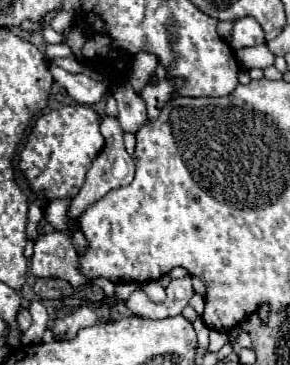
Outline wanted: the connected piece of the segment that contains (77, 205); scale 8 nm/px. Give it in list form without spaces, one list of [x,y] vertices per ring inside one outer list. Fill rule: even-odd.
[[[105,116],[101,120],[101,134],[105,138],[105,148],[101,150],[101,154],[93,160],[93,166],[91,170],[87,172],[87,180],[81,188],[81,192],[69,202],[69,208],[67,208],[67,216],[71,220],[71,224],[75,226],[77,220],[81,218],[81,214],[91,206],[95,204],[97,200],[101,200],[109,190],[115,190],[115,188],[121,188],[121,186],[127,186],[131,184],[133,180],[133,174],[135,174],[135,162],[133,158],[125,152],[125,146],[123,146],[123,130],[119,128],[119,122],[115,118],[109,118]]]

